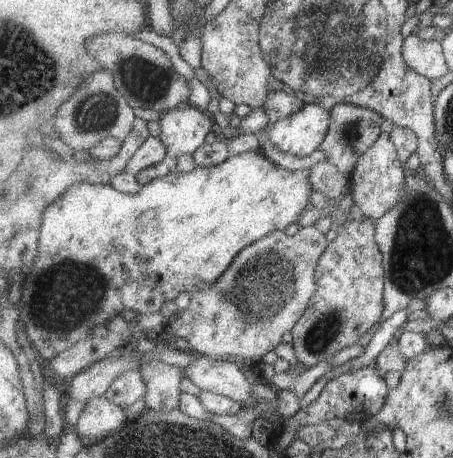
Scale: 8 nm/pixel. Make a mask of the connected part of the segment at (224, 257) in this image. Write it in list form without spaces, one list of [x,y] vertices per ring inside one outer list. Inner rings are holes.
[[[259,151],[247,152],[232,155],[216,166],[197,166],[187,173],[173,171],[149,182],[135,195],[119,191],[111,184],[87,182],[75,184],[50,203],[40,225],[40,252],[34,261],[33,273],[25,277],[23,287],[23,321],[30,337],[29,344],[39,351],[38,356],[43,361],[39,370],[45,420],[43,436],[57,441],[69,429],[63,415],[66,396],[49,382],[49,363],[74,343],[91,336],[93,327],[105,325],[115,315],[126,311],[152,314],[159,312],[165,301],[173,301],[183,291],[193,294],[209,290],[247,246],[271,232],[299,224],[303,213],[313,207],[309,177],[309,168],[284,169]],[[97,263],[103,281],[99,281],[95,289],[93,267],[97,269]]]

